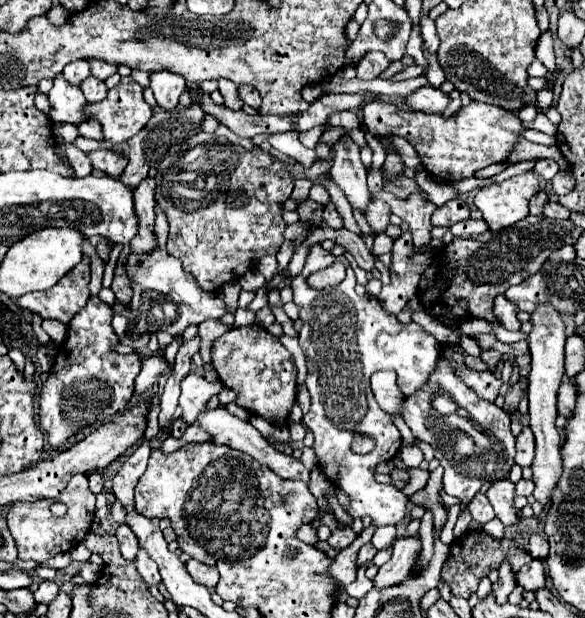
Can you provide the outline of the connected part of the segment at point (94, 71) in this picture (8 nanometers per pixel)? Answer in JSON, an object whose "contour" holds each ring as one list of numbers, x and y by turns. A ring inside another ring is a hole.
{"contour":[[91,59,89,63,91,63,91,75,97,77,97,79,101,79,101,81,105,81,109,75,115,73,115,65,109,65,109,63,105,63,105,61]]}

